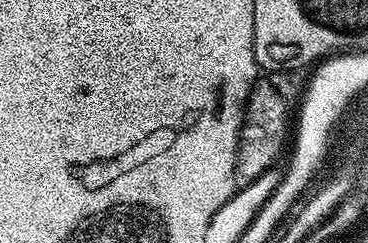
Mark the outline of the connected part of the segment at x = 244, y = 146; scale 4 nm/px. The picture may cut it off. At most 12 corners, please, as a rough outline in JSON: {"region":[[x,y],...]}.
{"region":[[259,79],[245,104],[235,183],[246,189],[274,168],[291,117]]}

